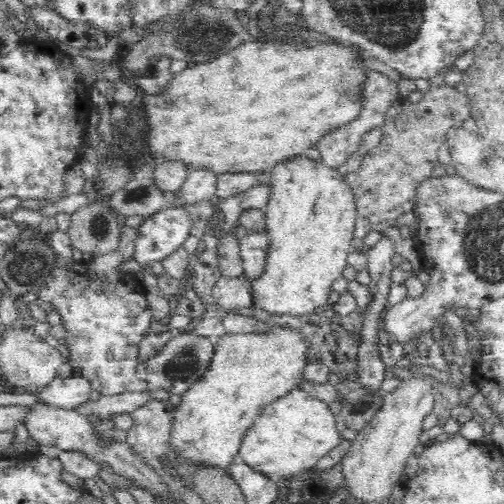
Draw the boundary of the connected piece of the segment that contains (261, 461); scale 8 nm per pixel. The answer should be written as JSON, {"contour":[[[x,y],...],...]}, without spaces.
{"contour":[[[296,387],[261,408],[258,420],[254,420],[242,437],[238,455],[252,470],[277,480],[311,469],[339,443],[336,418],[328,405]]]}

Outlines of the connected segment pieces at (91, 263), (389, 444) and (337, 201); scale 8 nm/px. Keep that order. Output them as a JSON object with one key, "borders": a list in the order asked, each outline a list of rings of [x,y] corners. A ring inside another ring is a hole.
{"borders":[[[[123,225],[118,248],[94,256],[84,262],[73,261],[69,265],[65,265],[65,262],[60,260],[57,255],[59,268],[53,271],[45,285],[37,293],[38,298],[46,304],[51,303],[62,318],[62,323],[66,329],[66,346],[70,351],[68,361],[73,367],[75,375],[87,380],[101,396],[114,396],[148,389],[147,382],[142,379],[140,373],[139,345],[147,336],[146,330],[153,320],[152,310],[146,301],[146,294],[140,292],[140,286],[136,282],[137,278],[132,276],[135,274],[120,270],[122,263],[134,260],[136,233],[136,228]]],[[[414,363],[405,364],[403,368],[411,372],[411,375],[402,378],[394,390],[382,395],[378,412],[375,412],[367,427],[358,433],[341,461],[342,473],[348,482],[351,496],[362,502],[382,500],[391,494],[394,484],[404,477],[406,460],[418,446],[424,418],[432,412],[436,402],[434,386],[439,384],[436,379],[426,377]]],[[[304,154],[283,160],[271,171],[269,201],[266,204],[266,228],[269,235],[266,273],[252,283],[253,309],[259,308],[278,316],[302,317],[315,314],[315,309],[326,305],[335,280],[343,278],[348,265],[350,242],[354,240],[358,205],[356,195],[346,174],[320,160]]]]}

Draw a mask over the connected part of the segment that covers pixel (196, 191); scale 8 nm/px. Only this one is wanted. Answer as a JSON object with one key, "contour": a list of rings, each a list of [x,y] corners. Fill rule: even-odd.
{"contour":[[[200,168],[188,171],[182,188],[177,192],[176,206],[185,208],[190,204],[211,201],[216,189],[216,174],[211,170]]]}

